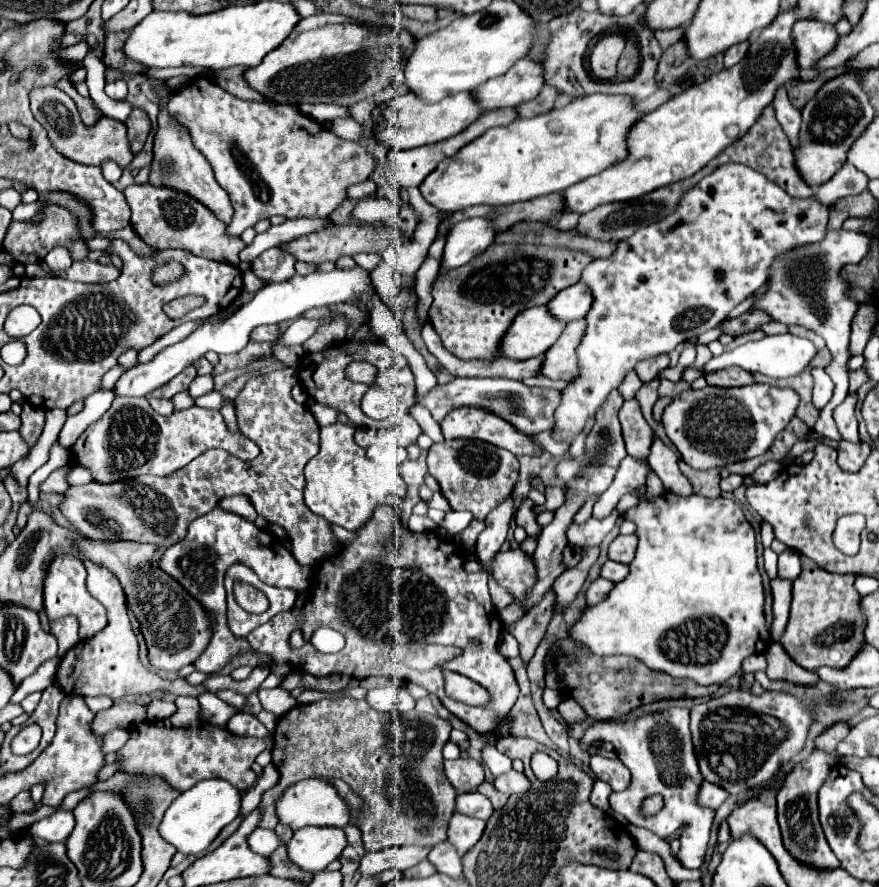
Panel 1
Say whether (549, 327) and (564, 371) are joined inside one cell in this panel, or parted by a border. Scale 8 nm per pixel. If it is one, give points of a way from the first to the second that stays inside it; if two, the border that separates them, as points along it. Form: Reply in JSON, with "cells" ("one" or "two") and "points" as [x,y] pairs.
{"cells":"two","points":[[544,355],[561,337],[563,330],[567,327],[567,323]]}

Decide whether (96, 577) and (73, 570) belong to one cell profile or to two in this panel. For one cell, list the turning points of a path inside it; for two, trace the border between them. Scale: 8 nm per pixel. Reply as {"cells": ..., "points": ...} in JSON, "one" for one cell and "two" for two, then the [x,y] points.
{"cells":"two","points":[[97,632],[100,632],[107,625],[107,611],[105,605],[101,604],[94,596],[91,596],[91,593],[87,590],[87,571],[84,563]]}

